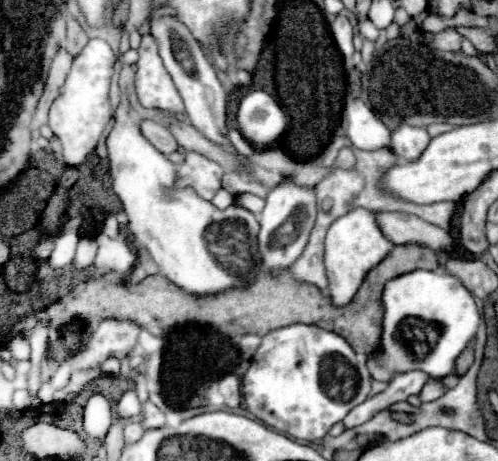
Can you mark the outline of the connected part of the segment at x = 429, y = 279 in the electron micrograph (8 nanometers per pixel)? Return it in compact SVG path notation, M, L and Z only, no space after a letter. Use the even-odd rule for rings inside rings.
M413 270L413 272L401 274L401 276L389 280L383 288L381 300L385 304L381 344L399 346L397 338L395 338L397 328L399 328L399 322L407 316L417 316L424 322L435 324L439 328L439 338L437 338L437 344L433 346L433 352L429 352L429 356L425 356L425 360L411 358L409 352L403 352L401 348L385 350L385 356L375 358L377 360L373 364L373 378L375 380L389 382L395 374L403 374L409 370L421 370L433 378L445 378L445 376L457 374L455 360L467 348L467 344L475 338L477 326L479 326L479 312L477 312L475 300L471 296L471 292L461 284L459 278L445 274L441 270L433 270L433 272L431 270ZM391 356L397 356L399 360L391 360Z

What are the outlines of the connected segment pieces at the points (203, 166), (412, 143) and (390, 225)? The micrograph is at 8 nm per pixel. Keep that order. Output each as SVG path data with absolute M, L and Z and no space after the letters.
M187 152L187 158L177 172L177 186L191 186L201 198L211 200L221 188L221 178L223 168L217 162L195 152Z
M399 124L391 132L391 150L405 160L415 160L427 148L429 140L431 140L431 136L427 134L425 128Z
M373 212L383 236L393 244L421 244L431 250L453 250L447 230L405 212Z

